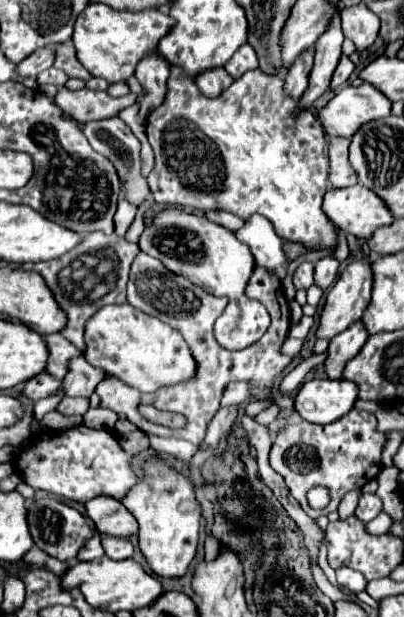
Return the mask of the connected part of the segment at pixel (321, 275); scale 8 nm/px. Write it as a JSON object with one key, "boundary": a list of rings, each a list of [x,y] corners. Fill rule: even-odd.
{"boundary":[[[327,256],[327,258],[319,260],[315,264],[315,284],[321,286],[323,290],[327,290],[335,282],[335,276],[337,276],[339,266],[341,266],[341,262],[335,260],[333,256]]]}

